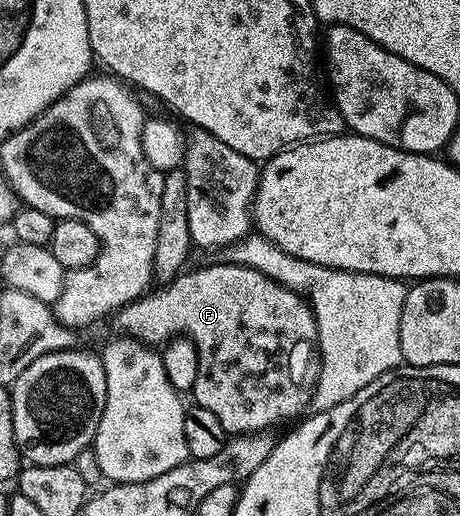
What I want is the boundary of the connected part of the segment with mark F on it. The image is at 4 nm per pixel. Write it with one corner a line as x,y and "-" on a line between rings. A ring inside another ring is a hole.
224,260
218,261
218,266
201,266
198,270
186,269
184,273
173,282
168,283
159,294
142,296
136,302
130,302
124,310
120,311
119,318
129,325
128,333
132,337
146,344
164,344
185,333
197,344
197,355
203,367
203,386
205,382
205,398
203,404
207,412
212,412
223,424
226,435
236,436
239,434
250,434
252,432
266,431
279,418
289,418
300,412
304,406
310,405
313,397
313,388
317,384
317,371
319,369
319,351
317,349
317,319
310,305
300,299
296,291
288,286
280,286
275,280
263,276
261,272
255,272
253,268
246,266
234,266
233,263

